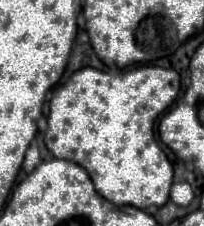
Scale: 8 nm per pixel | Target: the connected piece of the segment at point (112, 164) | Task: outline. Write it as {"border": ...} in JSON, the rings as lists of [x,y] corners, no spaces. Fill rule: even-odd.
{"border":[[[151,64],[135,66],[135,68],[129,68],[129,70],[121,72],[121,74],[109,74],[109,72],[95,70],[95,68],[81,68],[81,70],[77,70],[65,84],[61,84],[59,88],[53,90],[53,98],[51,98],[51,102],[49,102],[51,112],[49,112],[49,118],[47,118],[49,128],[47,128],[47,132],[45,132],[45,146],[51,150],[51,154],[53,154],[55,158],[73,160],[73,162],[81,164],[81,166],[89,172],[89,176],[91,176],[91,180],[93,180],[93,184],[95,184],[95,188],[97,188],[97,192],[99,192],[103,198],[107,198],[109,202],[113,202],[113,204],[117,204],[117,206],[123,206],[123,204],[125,204],[125,206],[135,206],[135,208],[141,208],[141,210],[145,210],[145,208],[149,208],[149,206],[163,206],[163,204],[169,200],[169,190],[171,190],[171,184],[173,184],[173,168],[171,168],[171,164],[169,164],[169,160],[167,160],[167,156],[165,156],[165,152],[163,152],[163,150],[159,148],[159,144],[155,142],[155,132],[153,132],[153,128],[155,128],[155,120],[159,118],[159,114],[163,114],[177,99],[180,92],[179,84],[180,76],[173,68],[161,68],[161,66]]]}

